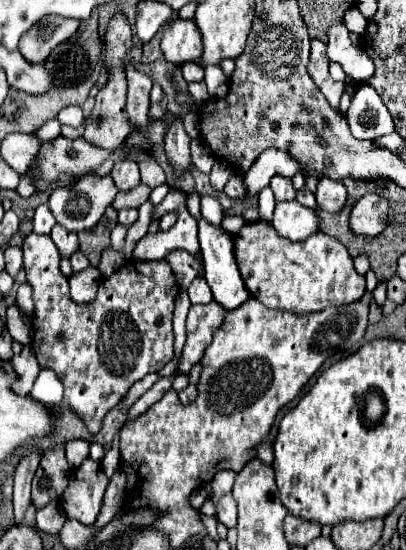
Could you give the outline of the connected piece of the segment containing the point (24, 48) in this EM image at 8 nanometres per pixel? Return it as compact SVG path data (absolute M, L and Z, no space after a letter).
M47 16L41 18L19 42L19 52L25 56L27 62L43 62L49 52L61 44L63 40L71 38L79 28L79 20L63 18L63 16Z

